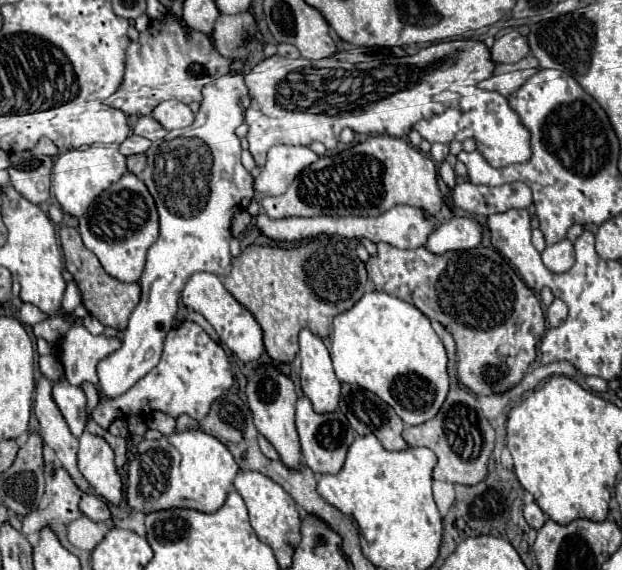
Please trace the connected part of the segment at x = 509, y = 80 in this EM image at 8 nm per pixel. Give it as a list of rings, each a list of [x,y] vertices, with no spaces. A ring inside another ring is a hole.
[[[525,69],[525,71],[513,71],[513,73],[493,75],[491,79],[481,81],[479,87],[487,89],[487,91],[497,91],[501,95],[511,95],[511,93],[515,93],[515,89],[519,89],[535,73],[537,73],[537,69]]]

